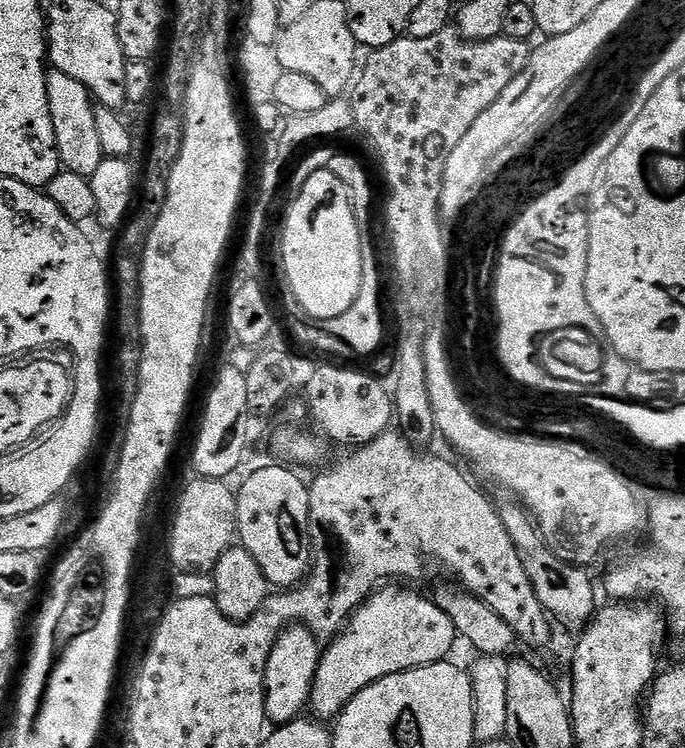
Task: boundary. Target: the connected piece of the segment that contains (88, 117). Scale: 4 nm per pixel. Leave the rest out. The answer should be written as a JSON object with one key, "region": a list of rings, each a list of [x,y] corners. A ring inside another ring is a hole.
{"region":[[[52,70],[49,71],[46,78],[46,98],[50,102],[50,122],[54,122],[54,138],[61,165],[69,172],[91,178],[94,170],[98,170],[98,166],[105,163],[106,160],[98,139],[98,125],[94,122],[97,105],[94,103],[92,95],[86,90],[86,86],[82,86],[82,82],[74,82],[74,78],[70,78],[70,74]]]}

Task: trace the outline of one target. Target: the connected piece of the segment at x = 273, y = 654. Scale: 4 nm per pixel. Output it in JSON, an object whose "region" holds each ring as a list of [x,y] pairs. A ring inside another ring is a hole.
{"region":[[[293,624],[280,635],[278,642],[274,642],[274,650],[270,650],[264,675],[264,697],[269,725],[279,726],[301,719],[303,712],[300,711],[303,708],[305,711],[312,699],[312,683],[318,674],[321,655],[321,641],[303,624]]]}

